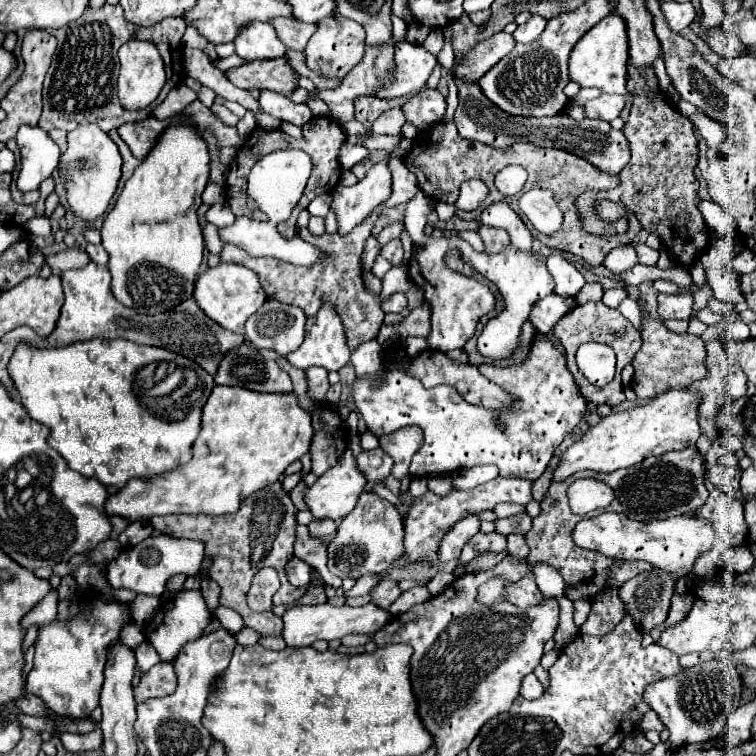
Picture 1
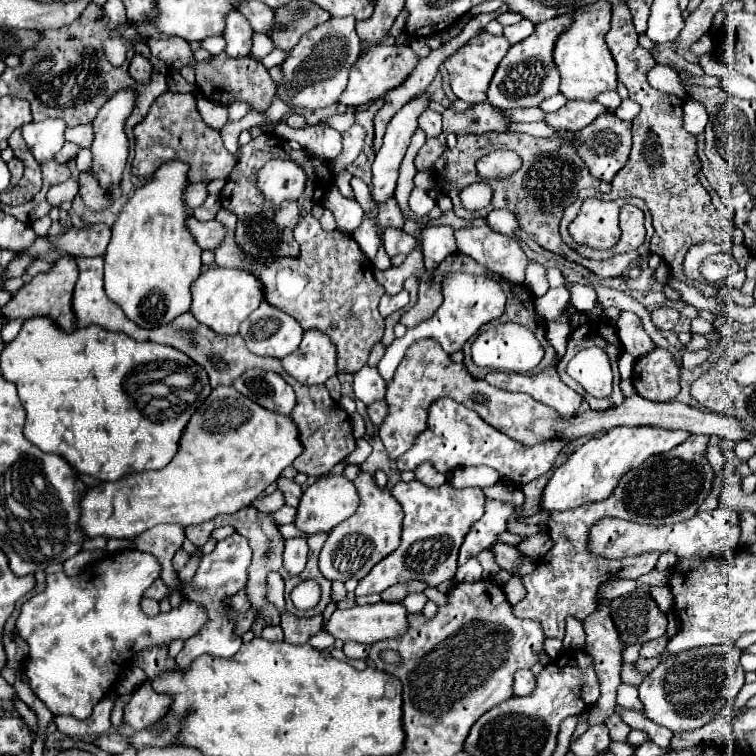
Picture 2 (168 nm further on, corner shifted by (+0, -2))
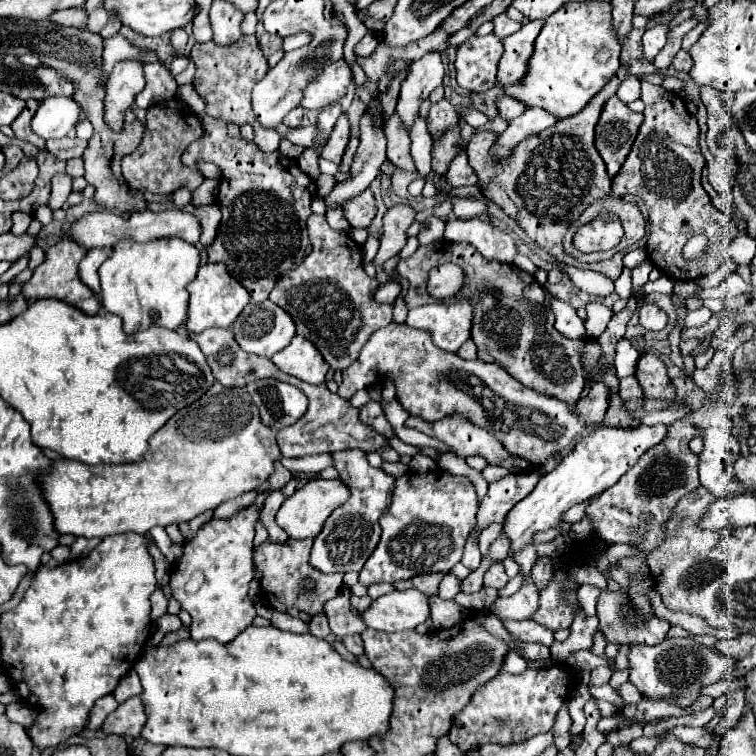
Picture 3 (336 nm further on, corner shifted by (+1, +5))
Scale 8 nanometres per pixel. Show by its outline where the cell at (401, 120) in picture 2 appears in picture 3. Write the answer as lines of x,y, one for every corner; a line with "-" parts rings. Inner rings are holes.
438,52
424,54
420,60
414,60
406,80
400,88
400,98
396,112
402,118
402,124
412,128
414,116
418,114
418,106
424,98
430,96
430,92
442,84
444,78
444,66

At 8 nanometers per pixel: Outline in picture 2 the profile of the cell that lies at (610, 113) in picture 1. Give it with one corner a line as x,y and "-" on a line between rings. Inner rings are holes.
569,101
559,111
547,113
545,123
555,127
555,129
579,131
603,113
609,113
609,109
597,101

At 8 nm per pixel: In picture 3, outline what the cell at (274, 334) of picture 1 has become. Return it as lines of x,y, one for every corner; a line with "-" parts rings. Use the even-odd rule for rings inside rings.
270,300
258,304
250,302
234,322
232,330
244,352
264,358
272,358
272,354
286,348
296,334
290,314

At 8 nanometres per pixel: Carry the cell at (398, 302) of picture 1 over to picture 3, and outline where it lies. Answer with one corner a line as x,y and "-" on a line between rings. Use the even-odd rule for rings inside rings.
386,282
378,292
376,292
376,302
380,302
380,304
392,304
394,302
394,298
400,294
400,284
398,282

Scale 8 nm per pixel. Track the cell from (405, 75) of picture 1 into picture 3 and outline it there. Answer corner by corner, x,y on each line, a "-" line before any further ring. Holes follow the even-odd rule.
340,60
316,70
316,76
304,88
304,98
300,106
304,110
322,110
338,102
346,94
346,86
352,78
350,66

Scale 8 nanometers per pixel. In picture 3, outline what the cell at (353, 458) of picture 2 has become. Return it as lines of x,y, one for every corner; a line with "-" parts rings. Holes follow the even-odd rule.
318,454
318,456
302,456
302,458
282,458
280,462
290,472
316,474
316,472
320,472
320,470
324,470
324,468
330,466
332,456
330,454

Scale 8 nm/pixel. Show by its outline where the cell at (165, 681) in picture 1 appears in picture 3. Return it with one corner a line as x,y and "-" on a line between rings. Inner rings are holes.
130,698
128,702
120,704
102,724
104,734
116,734
116,736
130,736
138,738
140,730
144,728
146,716
144,716
144,706
140,698

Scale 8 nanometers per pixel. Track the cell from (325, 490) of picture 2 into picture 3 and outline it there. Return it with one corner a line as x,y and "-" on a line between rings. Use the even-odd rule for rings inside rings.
308,480
300,490
296,490
290,498
284,500
276,514
276,524
288,534
292,540
304,540
304,538
314,538
326,518
332,514
334,508
338,508
346,498
350,496
350,490
338,482
338,480

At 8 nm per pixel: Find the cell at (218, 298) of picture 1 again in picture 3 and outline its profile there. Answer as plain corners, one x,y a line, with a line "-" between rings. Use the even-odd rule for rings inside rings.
204,264
198,268
198,276
186,286
190,294
188,302
188,318
184,322
184,328
192,334
198,334
206,328
230,328
238,314
244,310
244,306
250,302
248,290
230,278
226,266
222,264

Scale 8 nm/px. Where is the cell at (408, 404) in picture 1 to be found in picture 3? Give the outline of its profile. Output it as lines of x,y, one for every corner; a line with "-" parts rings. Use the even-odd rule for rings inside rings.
460,414
442,418
438,422
427,422
410,416
405,425
446,442
462,458
478,454
484,456
488,464
500,464
500,460
508,458
506,450
502,450
502,446
494,442
492,434
486,434
486,430
474,426
472,422
466,422
466,418
462,418

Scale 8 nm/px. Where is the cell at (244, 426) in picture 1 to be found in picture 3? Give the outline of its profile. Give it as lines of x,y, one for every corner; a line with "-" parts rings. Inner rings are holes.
218,382
200,400
178,410
148,444
150,448
144,458
134,464
90,466
66,458
52,460
50,474
44,472
38,478
38,486
52,512
54,530
58,534
104,538
122,532
148,534
154,526
182,524
248,490
258,490
272,474
274,462
282,456
276,444
276,432
262,424
250,394
244,388
224,388

